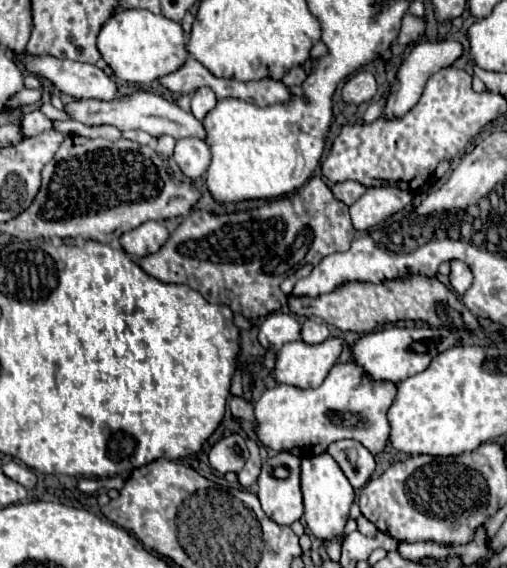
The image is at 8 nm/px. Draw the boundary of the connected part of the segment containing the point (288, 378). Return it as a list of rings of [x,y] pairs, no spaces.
[[[329,337],[323,343],[307,345],[303,341],[291,341],[277,353],[273,377],[277,383],[295,385],[301,389],[319,387],[329,369],[335,365],[343,351],[341,337]]]

